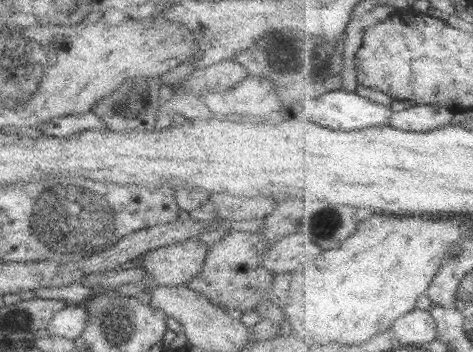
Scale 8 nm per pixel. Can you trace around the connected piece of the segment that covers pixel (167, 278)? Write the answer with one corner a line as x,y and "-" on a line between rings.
197,238
176,241
144,254
143,267
150,281
157,286
187,285
202,272
210,248
206,242
200,242

